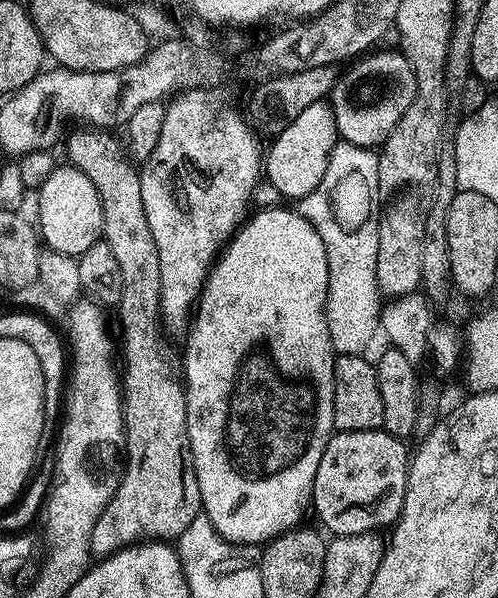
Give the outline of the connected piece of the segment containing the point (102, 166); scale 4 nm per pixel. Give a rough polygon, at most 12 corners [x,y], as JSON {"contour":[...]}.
{"contour":[[94,125],[95,185],[123,273],[121,484],[94,556],[173,541],[202,514],[185,389],[161,328],[138,164]]}

